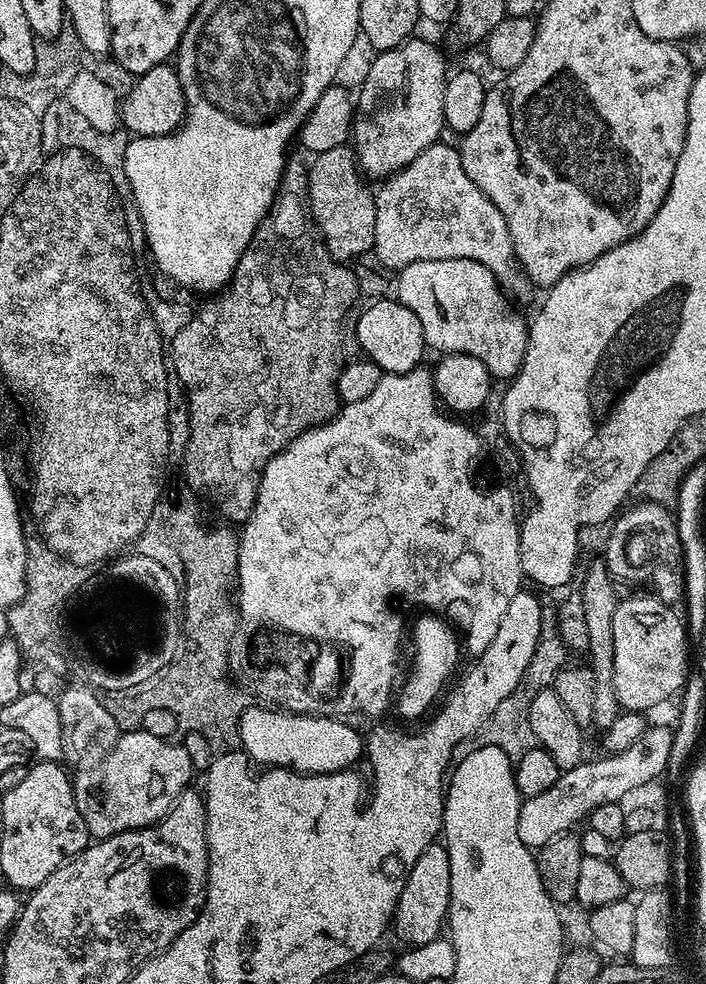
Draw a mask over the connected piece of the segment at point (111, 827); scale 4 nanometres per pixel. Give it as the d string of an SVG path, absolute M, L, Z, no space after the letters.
M145 730L125 731L121 735L110 757L112 772L100 776L104 796L80 800L89 837L105 840L114 834L149 828L174 807L192 780L192 756L180 744L183 743L173 742L160 734L148 734Z

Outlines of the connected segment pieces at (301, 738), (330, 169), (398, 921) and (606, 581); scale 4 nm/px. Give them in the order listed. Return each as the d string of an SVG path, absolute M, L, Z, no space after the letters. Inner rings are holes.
M248 712L242 717L244 744L248 744L254 765L291 768L293 772L342 772L356 761L356 736L332 720L292 720L292 716L272 716L272 712Z
M348 144L334 146L334 150L315 153L311 160L306 203L325 246L334 259L341 262L352 262L355 256L369 255L374 246L376 198L373 189L364 185L366 180L356 160L355 147Z
M443 843L430 845L414 862L410 874L406 878L406 886L402 886L402 894L396 903L394 932L401 936L408 946L425 944L437 939L445 931L450 906L450 858L448 849Z
M603 559L596 560L584 572L584 585L578 592L582 602L582 614L586 618L586 634L590 637L590 646L586 656L587 667L594 674L594 718L592 724L597 729L609 728L622 715L618 702L618 694L614 690L614 610L618 603L614 577L608 571L608 565Z

